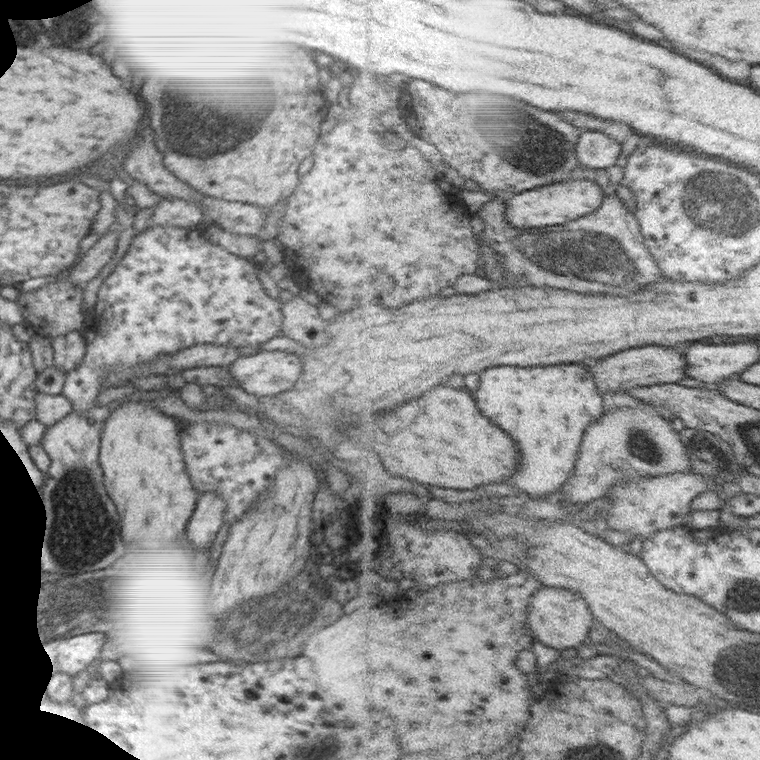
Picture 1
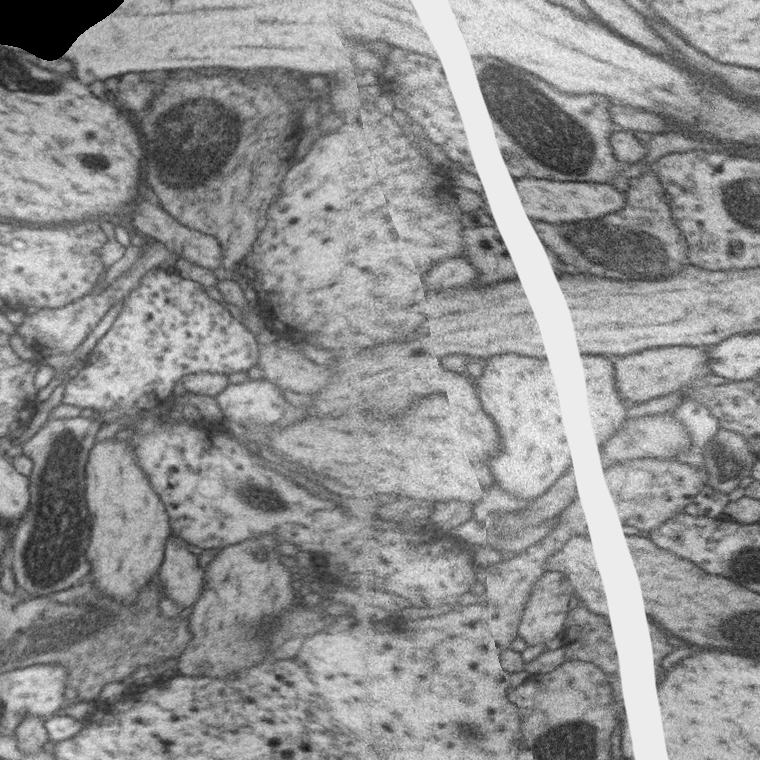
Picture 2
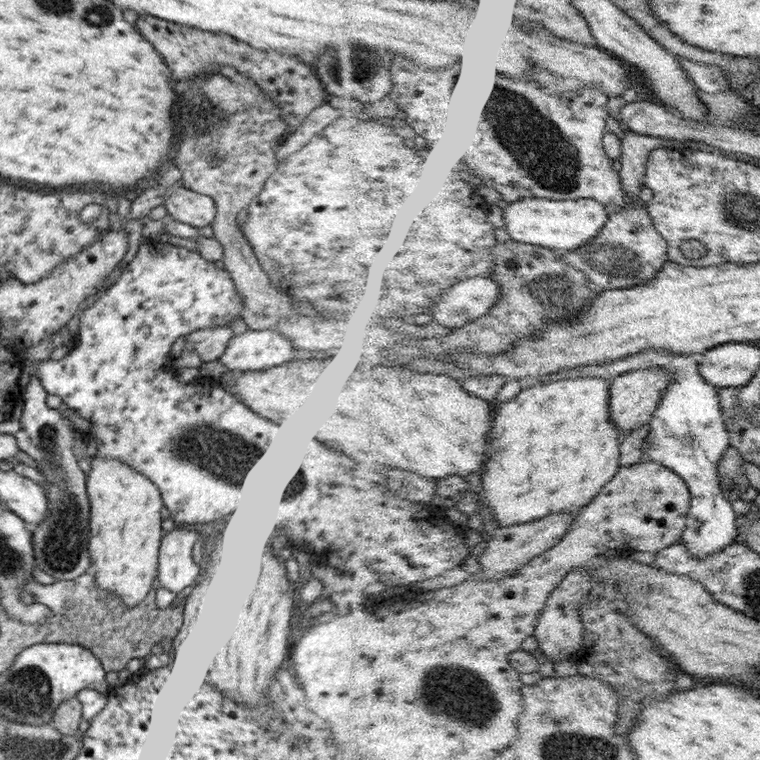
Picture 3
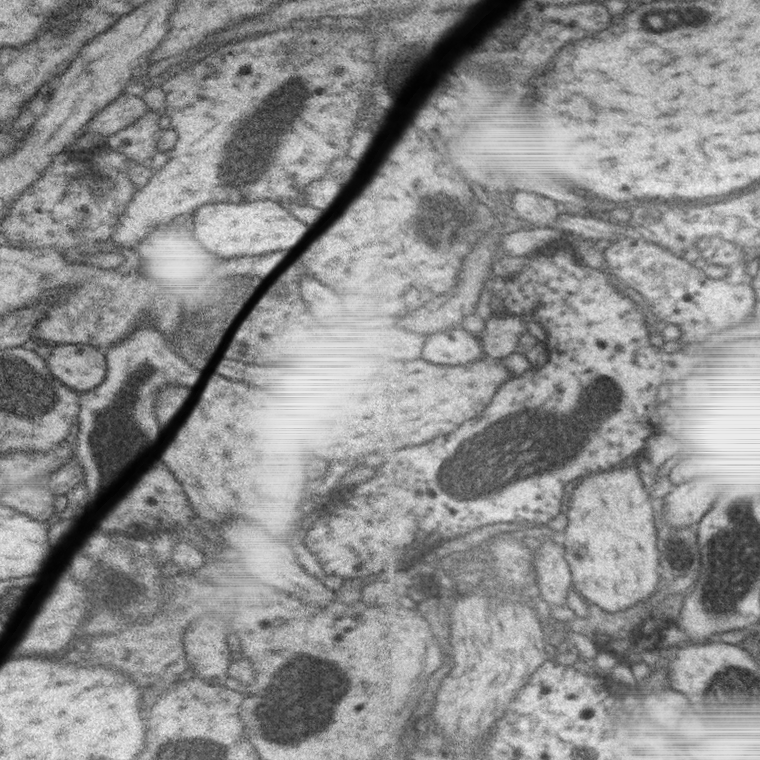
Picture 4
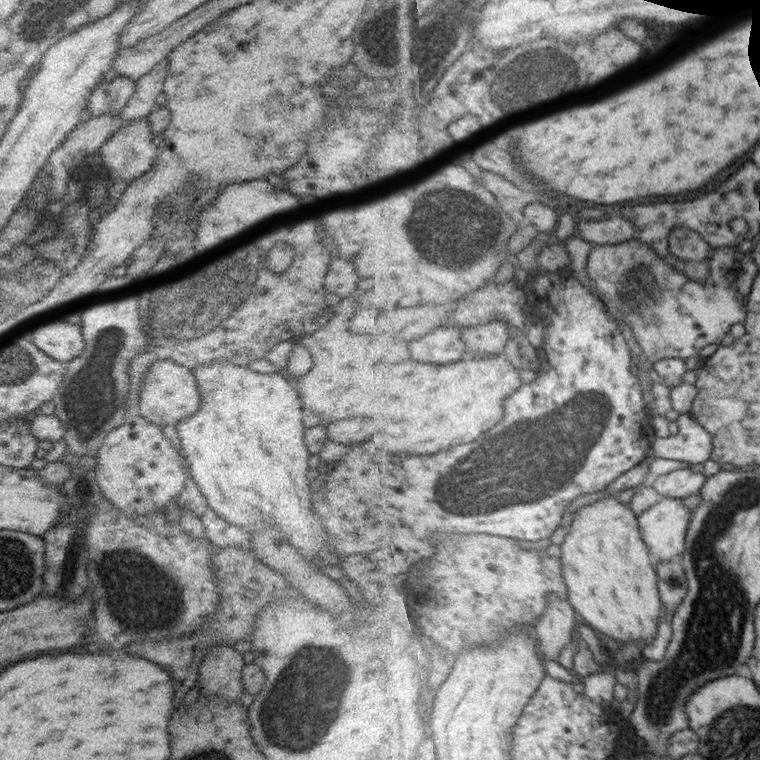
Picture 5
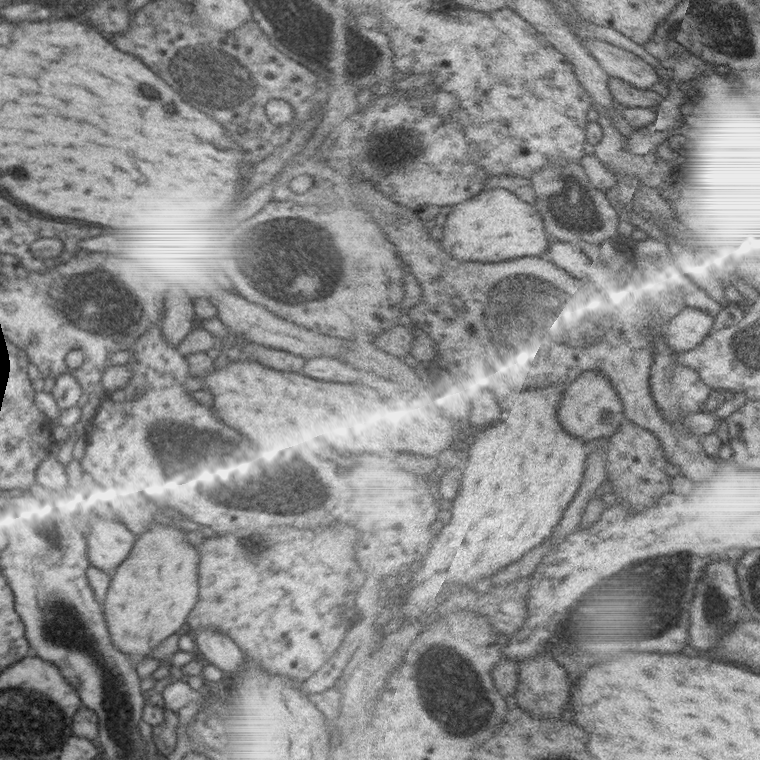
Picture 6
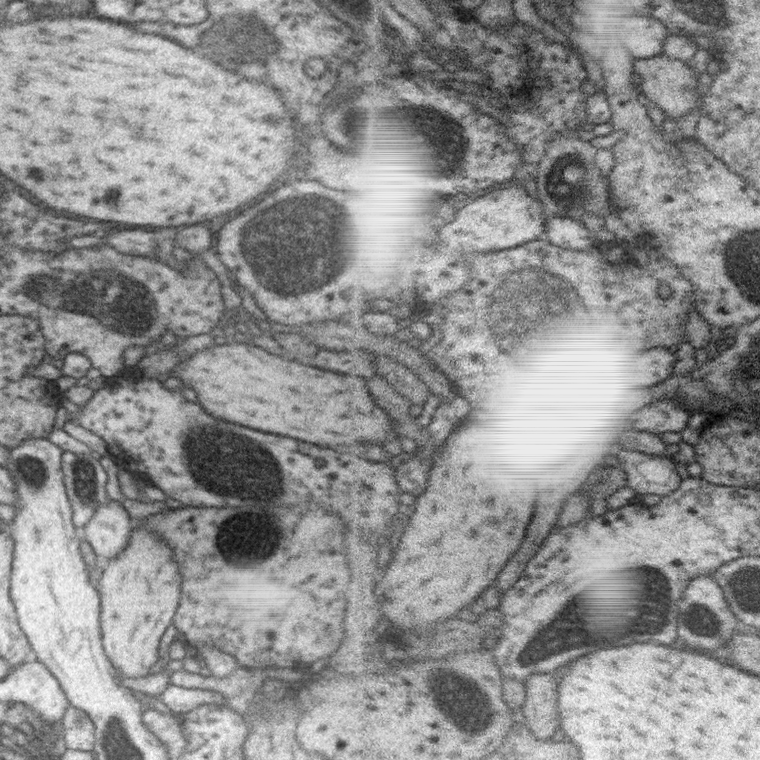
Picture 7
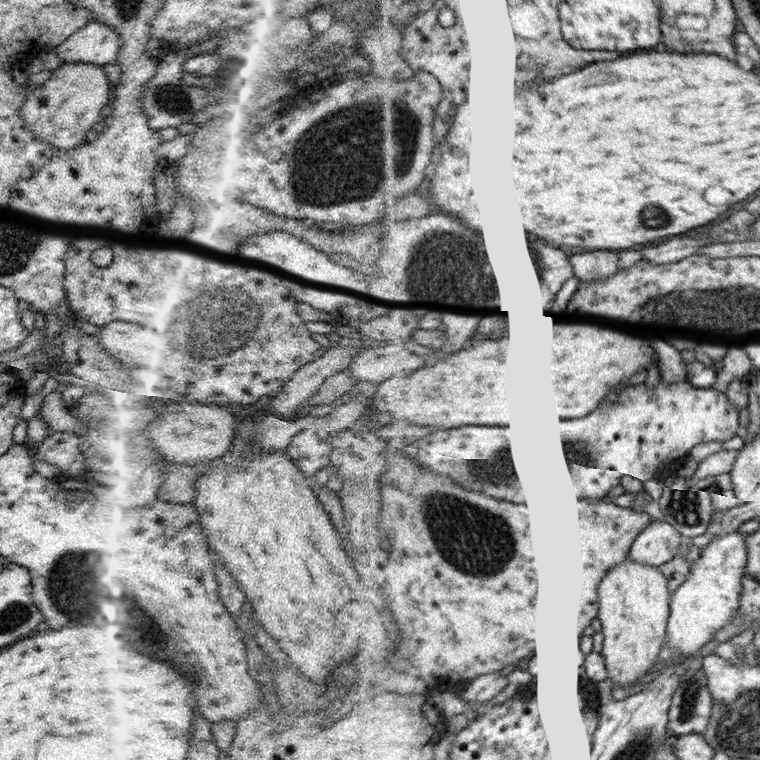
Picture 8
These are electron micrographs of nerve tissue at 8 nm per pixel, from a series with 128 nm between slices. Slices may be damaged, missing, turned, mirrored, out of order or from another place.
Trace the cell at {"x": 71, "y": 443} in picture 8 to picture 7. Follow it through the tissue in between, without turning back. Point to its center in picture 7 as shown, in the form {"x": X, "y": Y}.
{"x": 647, "y": 475}

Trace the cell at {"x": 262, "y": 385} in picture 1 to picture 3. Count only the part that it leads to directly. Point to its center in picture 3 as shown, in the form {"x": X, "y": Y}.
{"x": 253, "y": 350}

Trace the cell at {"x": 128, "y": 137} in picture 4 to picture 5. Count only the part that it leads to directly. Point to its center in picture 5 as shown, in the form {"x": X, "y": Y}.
{"x": 145, "y": 90}

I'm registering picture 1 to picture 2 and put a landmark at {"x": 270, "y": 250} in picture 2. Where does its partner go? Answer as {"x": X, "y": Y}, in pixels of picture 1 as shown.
{"x": 299, "y": 212}

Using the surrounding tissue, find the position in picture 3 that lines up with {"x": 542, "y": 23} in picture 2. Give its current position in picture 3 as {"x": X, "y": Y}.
{"x": 539, "y": 42}

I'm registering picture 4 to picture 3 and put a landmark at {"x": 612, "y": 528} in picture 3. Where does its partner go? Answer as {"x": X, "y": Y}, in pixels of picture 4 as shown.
{"x": 146, "y": 510}

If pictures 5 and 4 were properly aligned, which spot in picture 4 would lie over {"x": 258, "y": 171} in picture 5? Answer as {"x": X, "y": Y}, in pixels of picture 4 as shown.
{"x": 264, "y": 184}

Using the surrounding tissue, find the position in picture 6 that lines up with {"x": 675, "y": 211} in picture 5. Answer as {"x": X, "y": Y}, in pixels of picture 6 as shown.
{"x": 53, "y": 227}

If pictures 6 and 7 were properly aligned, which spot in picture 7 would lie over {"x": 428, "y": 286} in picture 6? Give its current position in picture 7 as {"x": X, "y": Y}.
{"x": 435, "y": 265}

